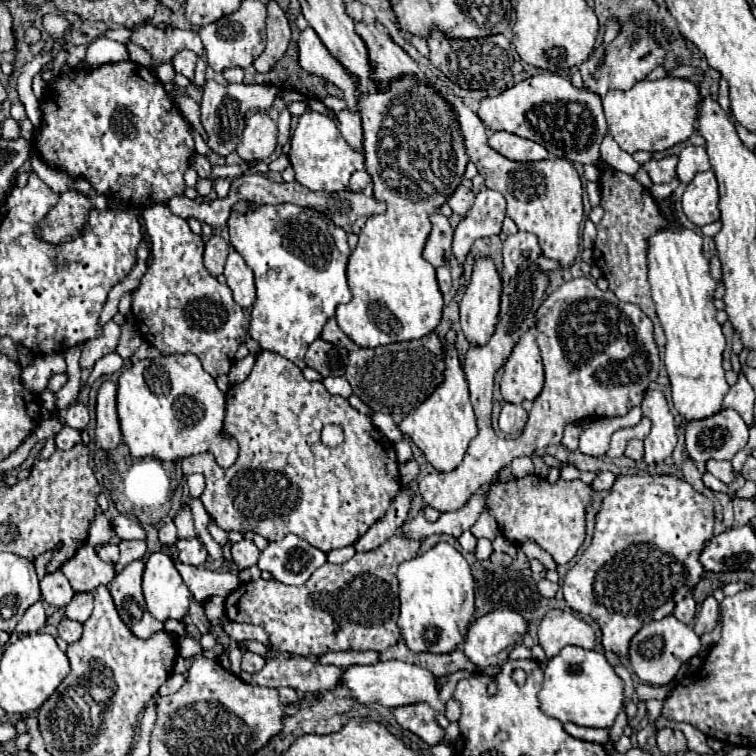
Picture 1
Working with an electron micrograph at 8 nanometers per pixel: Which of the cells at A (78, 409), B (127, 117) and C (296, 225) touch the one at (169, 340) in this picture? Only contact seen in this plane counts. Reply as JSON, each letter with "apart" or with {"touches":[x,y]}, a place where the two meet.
{"A":"apart","B":{"touches":[154,205]},"C":{"touches":[247,326]}}

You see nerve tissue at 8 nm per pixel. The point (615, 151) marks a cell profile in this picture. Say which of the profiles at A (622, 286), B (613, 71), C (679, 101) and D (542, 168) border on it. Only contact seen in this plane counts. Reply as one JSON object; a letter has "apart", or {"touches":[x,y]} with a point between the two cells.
{"A":{"touches":[616,169]},"B":"apart","C":{"touches":[619,145]},"D":"apart"}

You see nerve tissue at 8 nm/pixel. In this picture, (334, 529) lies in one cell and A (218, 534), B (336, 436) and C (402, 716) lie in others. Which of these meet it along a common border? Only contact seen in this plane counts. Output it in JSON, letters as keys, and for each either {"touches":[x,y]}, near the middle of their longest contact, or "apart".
{"A":{"touches":[219,525]},"B":{"touches":[338,443]},"C":"apart"}

